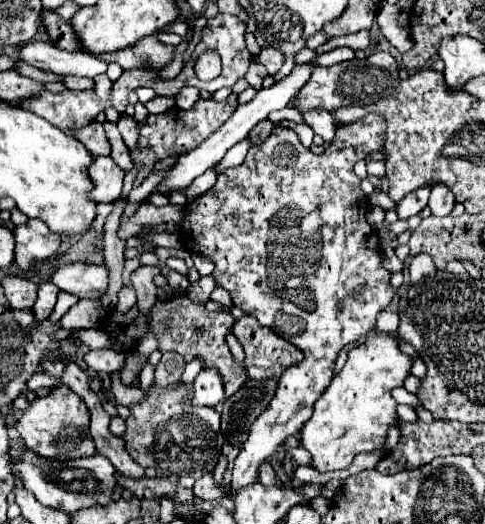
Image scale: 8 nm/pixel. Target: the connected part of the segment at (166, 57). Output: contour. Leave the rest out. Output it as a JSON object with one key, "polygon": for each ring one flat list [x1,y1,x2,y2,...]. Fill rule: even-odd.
{"polygon":[[145,36,143,40,137,40,131,44,131,48,123,48,123,52,107,52,107,54,95,54,103,62,117,62,123,70,131,68,163,68,173,60,175,46,161,44,155,36]]}

